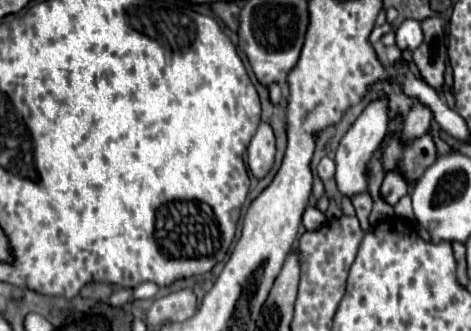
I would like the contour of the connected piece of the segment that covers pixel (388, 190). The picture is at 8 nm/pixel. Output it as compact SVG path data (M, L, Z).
M386 175L380 193L386 203L396 205L400 201L400 197L404 197L408 193L408 183L404 183L404 179L400 179L400 175Z

